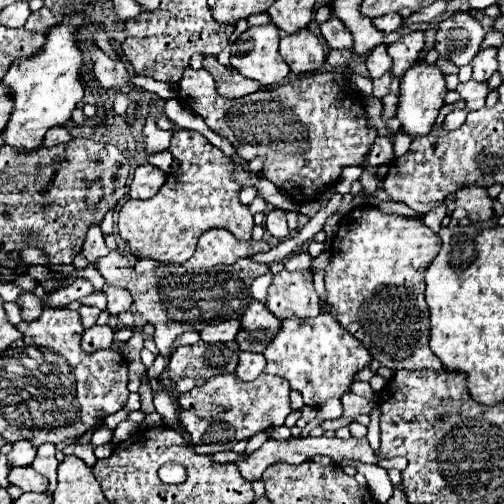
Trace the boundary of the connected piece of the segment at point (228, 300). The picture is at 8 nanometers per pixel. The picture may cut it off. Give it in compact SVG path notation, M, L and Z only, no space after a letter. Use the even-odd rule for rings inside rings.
M118 250L102 258L96 268L108 284L126 288L132 294L138 312L156 328L154 342L160 354L168 354L174 338L186 330L200 332L208 324L240 318L252 300L252 282L268 272L268 266L260 266L250 258L242 258L232 266L214 266L200 272L190 272L184 266L160 266L150 274L138 274L130 266L128 258L122 256Z

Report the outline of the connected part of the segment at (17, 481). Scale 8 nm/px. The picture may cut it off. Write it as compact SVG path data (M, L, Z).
M32 466L26 468L12 468L8 474L10 484L18 486L22 492L44 492L46 490L46 478L40 476Z

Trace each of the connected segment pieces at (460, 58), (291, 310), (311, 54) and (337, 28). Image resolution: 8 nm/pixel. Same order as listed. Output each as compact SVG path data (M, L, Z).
M458 12L446 18L436 32L436 50L456 66L470 64L484 40L484 28L468 14Z
M312 268L274 274L264 304L276 318L316 318L322 306L312 284Z
M310 30L284 36L280 40L280 54L290 66L290 72L296 76L318 72L326 64L324 50Z
M332 14L330 20L320 26L320 30L330 48L352 48L352 34L336 14Z

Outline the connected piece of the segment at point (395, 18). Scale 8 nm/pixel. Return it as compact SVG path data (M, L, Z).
M384 14L384 16L380 16L380 18L374 18L372 24L374 24L380 32L390 34L390 32L394 32L394 30L398 30L398 28L402 26L402 16L400 16L400 14Z

